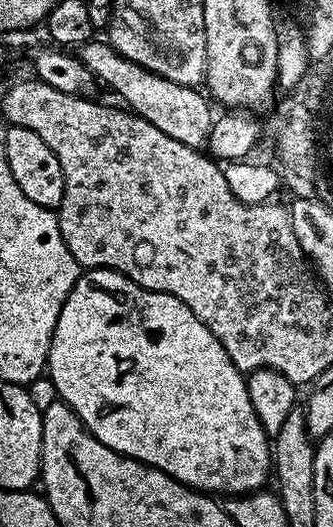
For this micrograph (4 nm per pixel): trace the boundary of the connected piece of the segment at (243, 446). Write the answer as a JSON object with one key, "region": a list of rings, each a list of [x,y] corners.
{"region":[[[85,269],[74,284],[58,316],[58,324],[54,328],[48,353],[46,374],[54,384],[57,399],[65,402],[80,417],[86,429],[98,440],[102,440],[102,444],[106,444],[106,448],[158,468],[174,480],[178,480],[183,486],[189,486],[190,489],[201,491],[209,496],[220,496],[220,493],[224,493],[224,496],[235,496],[259,491],[263,487],[260,485],[267,478],[269,481],[272,470],[270,435],[262,428],[254,412],[254,404],[250,404],[245,375],[236,367],[234,360],[226,356],[226,348],[218,344],[218,336],[214,336],[214,332],[210,332],[210,328],[206,328],[206,324],[202,324],[202,320],[198,320],[198,316],[194,316],[194,312],[190,312],[190,308],[186,308],[186,304],[182,304],[182,300],[178,300],[172,294],[142,288],[116,270]]]}

